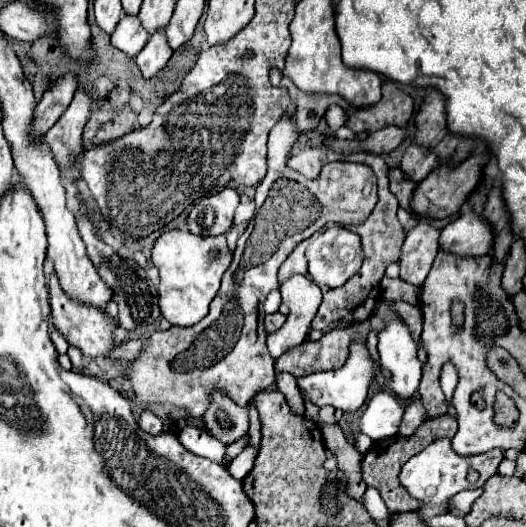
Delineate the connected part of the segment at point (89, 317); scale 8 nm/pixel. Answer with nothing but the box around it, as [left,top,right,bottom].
[50,271,118,359]

